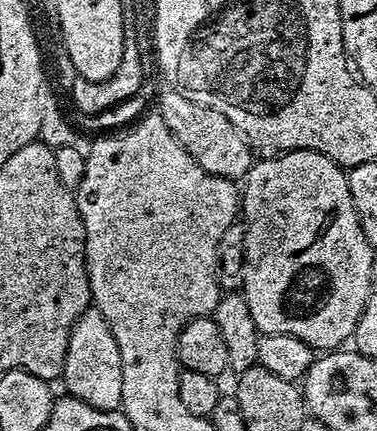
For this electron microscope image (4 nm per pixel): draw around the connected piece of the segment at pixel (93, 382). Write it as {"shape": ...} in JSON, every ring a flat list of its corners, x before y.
{"shape":[[91,308,83,314,82,319,74,328,74,335,70,337,65,382,68,388,66,390,71,395,96,410,103,409,106,401,117,403,124,396,122,353,116,344,116,336,112,332,108,320,96,308]]}

